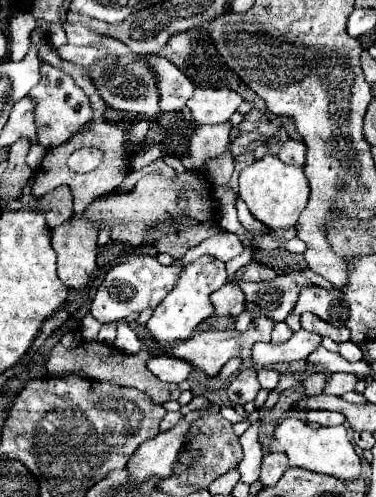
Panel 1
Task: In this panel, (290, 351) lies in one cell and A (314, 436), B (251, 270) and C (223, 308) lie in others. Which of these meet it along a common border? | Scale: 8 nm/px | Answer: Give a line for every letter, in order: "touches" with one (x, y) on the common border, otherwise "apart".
A: apart
B: apart
C: apart

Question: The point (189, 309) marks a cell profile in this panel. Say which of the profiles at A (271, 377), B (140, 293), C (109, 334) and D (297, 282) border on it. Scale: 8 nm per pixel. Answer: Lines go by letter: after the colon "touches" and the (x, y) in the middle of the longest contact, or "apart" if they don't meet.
A: apart
B: touches (170, 288)
C: apart
D: touches (226, 272)

